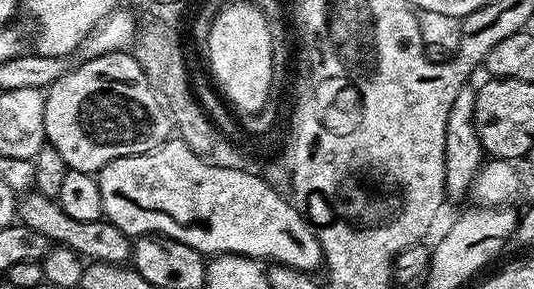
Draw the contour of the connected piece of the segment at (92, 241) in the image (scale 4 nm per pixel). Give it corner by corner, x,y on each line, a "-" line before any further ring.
26,192
20,195
16,217
20,225
35,228
35,232
43,232
50,243
66,246
90,263
110,262
119,266
128,263
133,257
133,238
125,234
123,228
111,224
104,216
99,220
75,220
63,212
56,198
48,198
38,192

